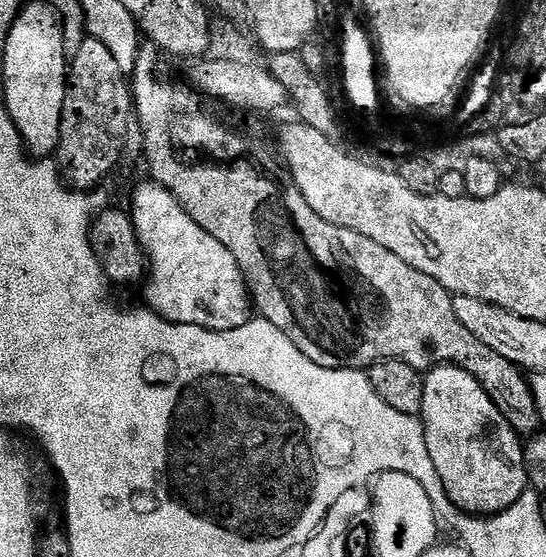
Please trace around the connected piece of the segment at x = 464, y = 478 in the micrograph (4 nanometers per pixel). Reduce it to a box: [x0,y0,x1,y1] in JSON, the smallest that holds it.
[421,365,529,517]

